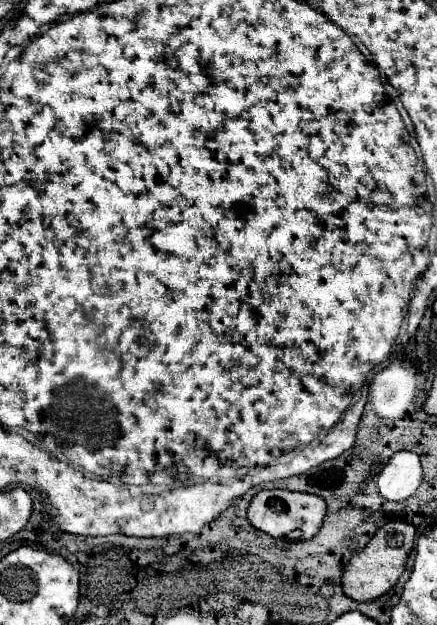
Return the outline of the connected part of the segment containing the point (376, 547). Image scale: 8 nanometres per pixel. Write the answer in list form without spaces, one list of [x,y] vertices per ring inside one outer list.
[[[388,521],[384,527],[380,527],[372,535],[368,545],[358,553],[354,553],[346,563],[342,573],[344,593],[356,601],[372,601],[384,595],[386,591],[390,591],[406,567],[406,559],[414,547],[415,538],[414,525],[404,521]]]

